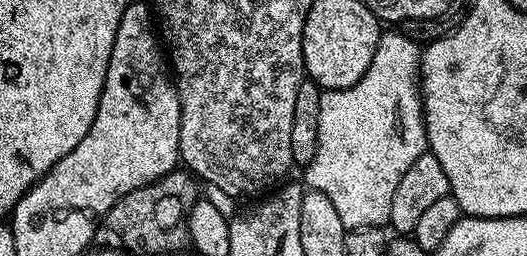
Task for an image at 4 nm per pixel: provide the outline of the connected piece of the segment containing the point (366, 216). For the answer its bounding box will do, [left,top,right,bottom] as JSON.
[305,30,428,231]

